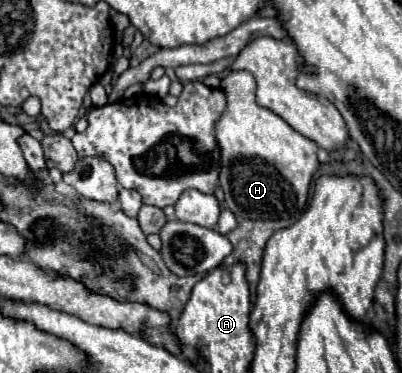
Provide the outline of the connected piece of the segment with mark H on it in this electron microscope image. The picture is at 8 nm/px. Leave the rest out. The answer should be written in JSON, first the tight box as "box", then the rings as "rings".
{"box":[216,72,318,220],"rings":[[[226,72],[220,90],[226,96],[226,110],[216,120],[216,142],[220,148],[220,186],[224,190],[224,204],[226,208],[238,218],[252,218],[252,220],[276,220],[276,218],[292,218],[304,212],[308,200],[308,188],[312,174],[318,168],[316,158],[316,142],[304,138],[302,134],[294,132],[278,114],[266,110],[256,104],[256,80],[250,72]]]}

